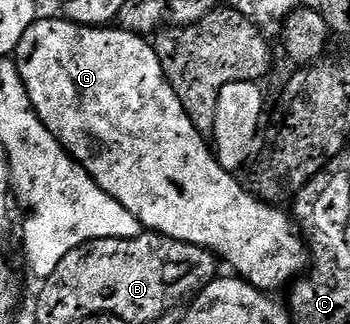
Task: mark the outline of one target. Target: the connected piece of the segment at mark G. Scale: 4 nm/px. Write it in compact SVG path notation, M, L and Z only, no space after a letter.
M38 18L34 24L28 26L28 30L24 31L24 36L20 38L16 51L16 63L20 78L28 90L28 98L32 102L35 114L42 120L42 125L58 139L65 152L78 164L81 164L82 169L111 198L120 202L120 206L124 206L124 210L128 210L138 219L143 229L159 232L162 236L179 240L185 244L195 244L201 248L207 248L218 257L223 265L231 264L235 268L233 271L241 279L248 281L253 288L259 288L260 291L267 294L277 293L277 288L284 287L283 289L285 289L287 285L299 279L307 271L311 261L308 245L301 231L296 227L291 213L289 211L287 211L288 213L281 212L283 210L281 207L263 202L249 187L242 188L241 182L238 181L239 177L235 173L224 170L224 166L220 166L218 157L212 151L207 137L198 131L192 118L188 118L180 98L176 98L176 90L172 90L172 86L160 66L160 58L156 54L154 45L145 35L128 32L121 26L86 27L74 24L67 18L60 18L60 20Z

